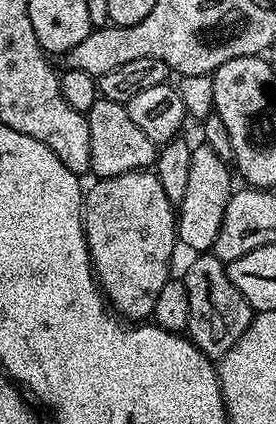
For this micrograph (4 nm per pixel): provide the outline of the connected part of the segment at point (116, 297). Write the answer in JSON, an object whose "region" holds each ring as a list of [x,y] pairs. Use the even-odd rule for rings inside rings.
{"region":[[[138,169],[94,183],[85,193],[83,230],[87,233],[95,280],[116,314],[139,323],[154,314],[157,295],[172,276],[171,256],[177,250],[177,209],[153,171]]]}

